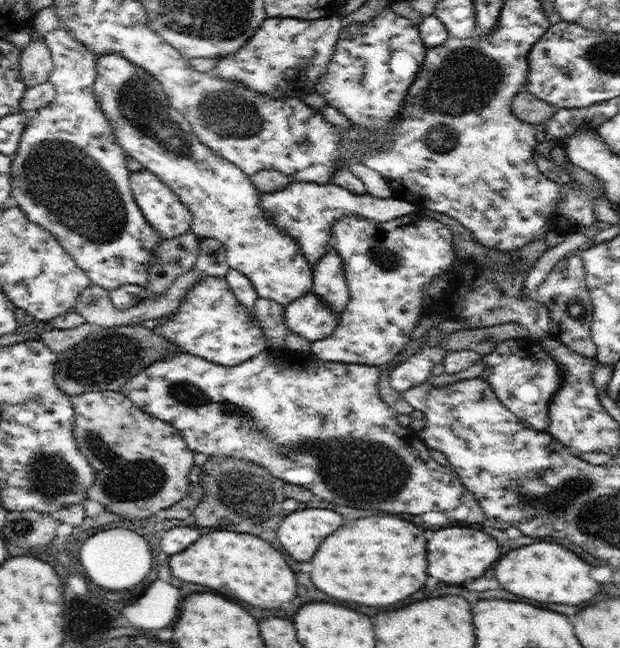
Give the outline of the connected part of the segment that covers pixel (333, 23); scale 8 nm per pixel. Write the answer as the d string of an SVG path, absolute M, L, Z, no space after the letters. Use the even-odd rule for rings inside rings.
M336 15L316 20L267 17L246 46L236 54L222 56L216 71L211 72L229 81L244 83L250 90L275 99L302 99L315 91L318 80L326 72L342 29L341 17Z

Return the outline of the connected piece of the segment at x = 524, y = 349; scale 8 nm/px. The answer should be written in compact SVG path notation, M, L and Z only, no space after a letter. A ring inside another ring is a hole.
M530 336L505 340L482 359L485 367L481 377L490 384L500 402L523 423L537 431L546 431L550 424L549 402L561 387L563 376L560 365L543 349L540 339Z

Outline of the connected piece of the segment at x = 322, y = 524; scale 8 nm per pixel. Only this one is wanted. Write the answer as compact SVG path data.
M306 508L286 516L278 528L282 548L298 562L310 562L326 536L342 526L342 516L328 508Z

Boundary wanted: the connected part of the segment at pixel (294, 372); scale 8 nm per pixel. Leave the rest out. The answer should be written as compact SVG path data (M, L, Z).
M174 345L173 351L168 353L160 360L153 362L148 368L138 371L132 378L129 378L121 388L121 393L127 396L138 405L144 412L165 420L172 424L176 430L180 431L184 442L194 452L201 452L209 457L230 457L250 461L266 468L272 476L307 488L320 496L326 502L332 504L344 504L344 506L354 506L354 508L366 508L366 510L378 510L378 512L392 512L392 514L426 514L432 510L438 512L446 512L446 516L452 522L484 522L484 512L478 504L478 500L474 498L472 492L468 492L468 488L462 484L458 473L450 466L440 465L436 460L432 459L428 447L425 442L420 439L418 426L411 425L402 426L398 422L398 413L386 402L379 393L379 380L382 370L377 366L366 366L363 364L348 364L344 362L330 362L314 358L311 354L303 354L300 351L292 351L287 347L266 348L259 352L253 359L245 360L242 364L231 366L222 366L202 358L194 356L189 352L183 351L180 347Z

